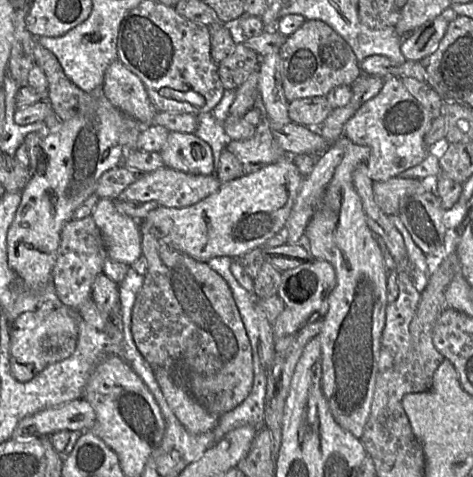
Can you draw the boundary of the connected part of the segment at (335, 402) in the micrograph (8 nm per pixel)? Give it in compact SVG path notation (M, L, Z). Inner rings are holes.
M341 136L339 142L344 146L344 156L338 166L335 168L333 177L329 184L327 185L322 197L320 199L319 205L317 206L316 211L314 212L312 218L310 219L306 229L305 229L305 237L306 237L306 246L312 256L313 259L316 260L324 260L329 262L334 271L336 284L328 297L328 309L325 316L322 318L322 328L320 333L317 335L320 348L321 348L321 386L323 394L328 402L329 409L335 419L335 421L340 425L341 428L351 433L354 437L360 438L363 434L365 424L370 414L371 404L373 400L373 394L375 389L375 383L379 374L378 369L378 361L382 349L381 345L381 336L385 326L385 313L386 306L388 304L387 301L387 277L386 277L386 269L384 265L384 257L381 251L381 248L377 242L377 239L370 227L366 222L366 216L362 208L361 201L354 189L352 182L352 175L354 170L362 163L366 163L369 155L370 148L368 146L357 145L353 143L346 136Z

